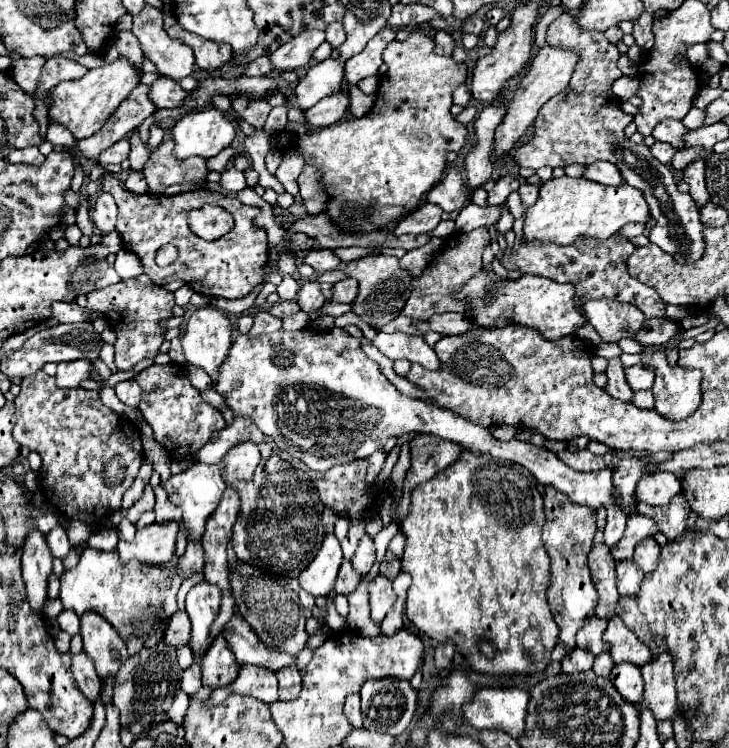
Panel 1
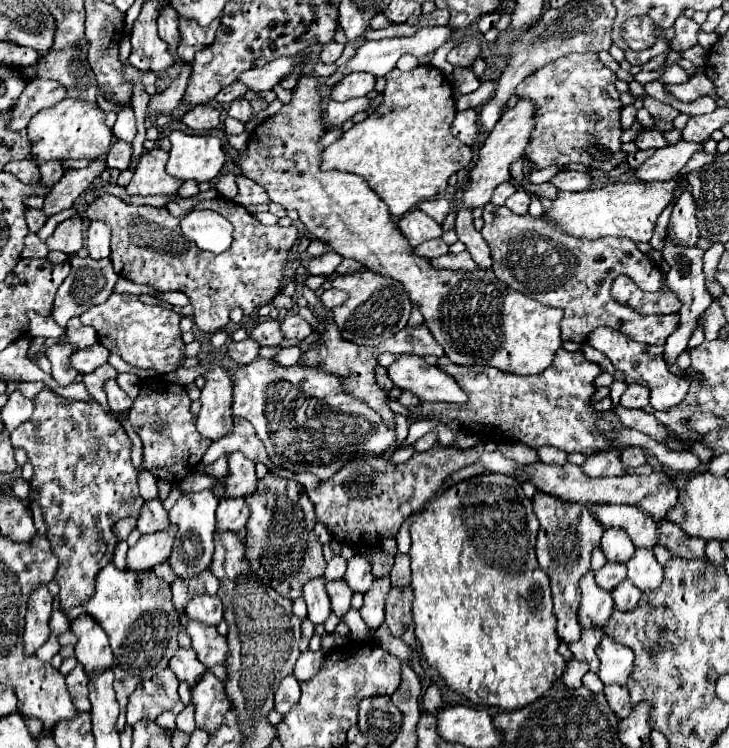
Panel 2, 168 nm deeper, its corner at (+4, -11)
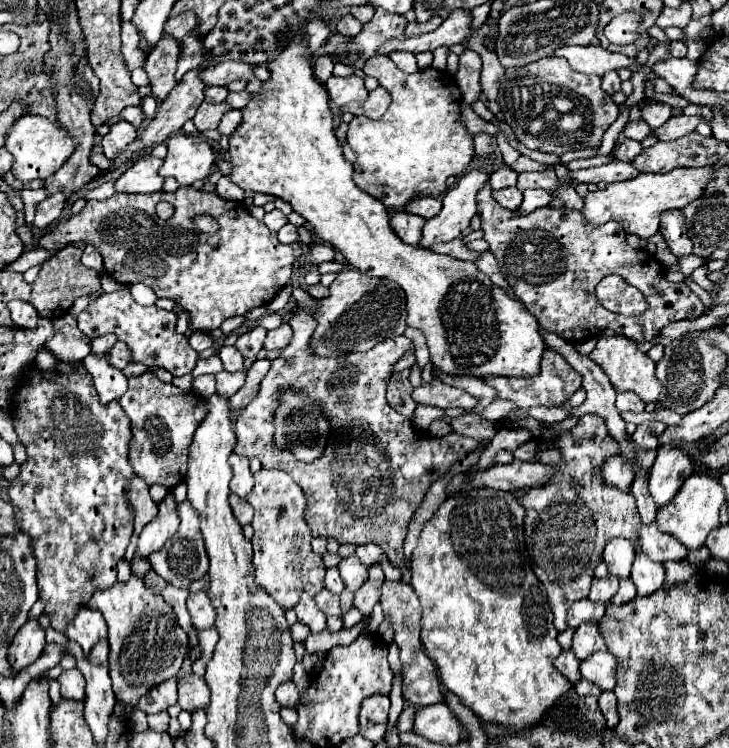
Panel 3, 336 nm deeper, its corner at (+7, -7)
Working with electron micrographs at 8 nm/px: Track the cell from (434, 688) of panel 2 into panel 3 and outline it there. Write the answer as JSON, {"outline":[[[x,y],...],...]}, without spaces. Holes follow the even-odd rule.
{"outline":[[[407,706],[407,708],[401,712],[401,716],[399,716],[399,720],[397,720],[397,730],[399,730],[399,732],[409,732],[409,730],[413,728],[413,714],[415,714],[413,706]]]}

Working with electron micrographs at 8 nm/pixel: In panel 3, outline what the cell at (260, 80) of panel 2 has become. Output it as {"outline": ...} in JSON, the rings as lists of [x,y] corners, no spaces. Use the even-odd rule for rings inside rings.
{"outline":[[[221,62],[211,64],[201,70],[201,82],[205,86],[225,86],[233,80],[251,80],[253,78],[253,66],[245,62]]]}

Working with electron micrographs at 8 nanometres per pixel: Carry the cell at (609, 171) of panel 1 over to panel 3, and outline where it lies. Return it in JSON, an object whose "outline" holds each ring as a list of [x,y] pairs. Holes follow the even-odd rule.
{"outline":[[[553,170],[543,172],[523,172],[519,174],[517,188],[523,192],[527,188],[557,188],[557,174]]]}

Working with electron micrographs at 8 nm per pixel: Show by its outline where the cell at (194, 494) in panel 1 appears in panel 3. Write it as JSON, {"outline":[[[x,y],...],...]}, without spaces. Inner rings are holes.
{"outline":[[[185,500],[185,502],[179,504],[179,518],[181,518],[181,526],[175,532],[175,536],[169,538],[161,550],[149,554],[147,560],[151,562],[153,570],[161,578],[165,578],[169,584],[173,584],[177,588],[189,588],[189,584],[193,580],[199,580],[199,578],[203,578],[207,574],[209,560],[207,560],[203,536],[201,536],[201,530],[199,530],[199,516],[193,510],[193,506],[191,506],[189,500]]]}

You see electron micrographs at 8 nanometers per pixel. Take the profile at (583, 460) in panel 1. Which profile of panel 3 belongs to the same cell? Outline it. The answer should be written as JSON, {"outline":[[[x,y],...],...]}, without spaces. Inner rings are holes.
{"outline":[[[613,456],[605,460],[603,464],[603,480],[609,486],[615,486],[619,490],[631,490],[633,484],[633,464],[625,460],[625,456]]]}

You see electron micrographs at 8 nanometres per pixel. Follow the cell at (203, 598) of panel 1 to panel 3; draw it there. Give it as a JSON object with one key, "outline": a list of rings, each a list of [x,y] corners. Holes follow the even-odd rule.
{"outline":[[[205,590],[191,592],[189,598],[187,598],[187,608],[189,608],[191,620],[193,620],[197,630],[205,630],[205,628],[213,626],[213,622],[215,622],[215,608],[211,606],[211,600],[209,600]]]}

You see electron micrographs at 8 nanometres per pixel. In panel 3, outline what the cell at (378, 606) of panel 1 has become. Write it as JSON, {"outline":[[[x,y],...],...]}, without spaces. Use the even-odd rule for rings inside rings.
{"outline":[[[379,564],[369,568],[369,578],[367,582],[355,592],[355,600],[353,606],[359,608],[363,614],[369,614],[373,610],[373,606],[379,602],[381,596],[381,584],[385,582],[385,574],[383,568]]]}

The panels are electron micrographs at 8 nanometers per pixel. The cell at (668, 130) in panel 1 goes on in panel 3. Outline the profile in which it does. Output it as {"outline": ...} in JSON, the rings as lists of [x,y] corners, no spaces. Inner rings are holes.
{"outline":[[[637,118],[637,120],[629,120],[629,122],[625,124],[623,132],[625,132],[625,136],[627,136],[627,138],[641,142],[643,138],[647,138],[647,136],[651,134],[651,128],[649,128],[649,124],[647,124],[647,122],[643,122],[641,118]]]}

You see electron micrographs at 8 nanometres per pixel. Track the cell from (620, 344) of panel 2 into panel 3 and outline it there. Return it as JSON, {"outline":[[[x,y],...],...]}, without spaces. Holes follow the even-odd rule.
{"outline":[[[601,336],[597,340],[595,350],[589,354],[589,358],[603,368],[603,372],[609,376],[611,386],[615,390],[629,390],[635,392],[643,402],[657,402],[661,392],[661,382],[655,378],[655,362],[639,352],[635,344],[625,336]]]}

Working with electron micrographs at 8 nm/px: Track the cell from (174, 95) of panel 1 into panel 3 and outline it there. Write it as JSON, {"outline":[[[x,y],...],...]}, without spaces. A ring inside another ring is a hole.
{"outline":[[[203,102],[203,104],[199,106],[199,110],[197,110],[193,122],[195,122],[195,126],[197,126],[199,132],[215,130],[215,128],[219,126],[223,114],[229,112],[229,110],[231,110],[231,106],[229,106],[227,102],[223,102],[223,104],[207,104],[207,102]]]}

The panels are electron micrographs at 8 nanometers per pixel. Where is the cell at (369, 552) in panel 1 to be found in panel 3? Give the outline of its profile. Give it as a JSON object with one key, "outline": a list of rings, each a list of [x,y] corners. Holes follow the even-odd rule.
{"outline":[[[357,556],[343,558],[339,562],[339,572],[341,572],[341,578],[345,582],[345,588],[351,592],[361,588],[361,584],[367,580],[367,568],[359,562]]]}

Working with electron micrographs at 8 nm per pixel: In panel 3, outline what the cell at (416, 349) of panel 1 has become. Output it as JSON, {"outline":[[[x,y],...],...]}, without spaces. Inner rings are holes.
{"outline":[[[433,378],[429,384],[421,384],[419,388],[415,388],[413,400],[417,404],[429,404],[437,408],[463,408],[463,410],[471,410],[479,402],[477,398],[469,396],[465,390],[447,386],[437,378]]]}

